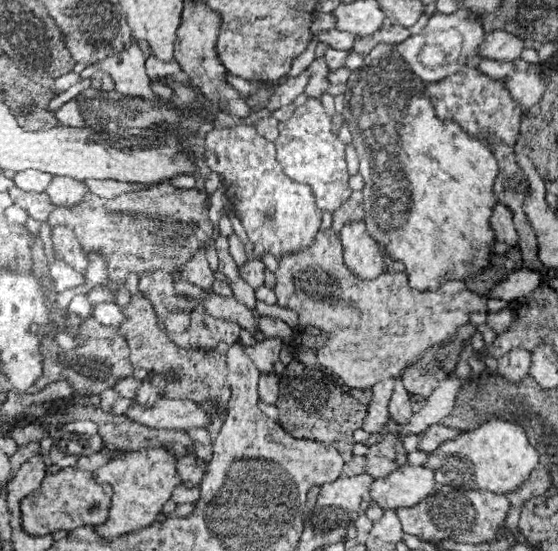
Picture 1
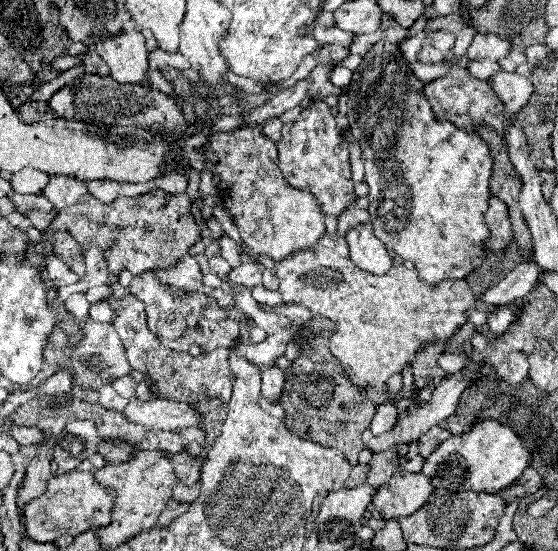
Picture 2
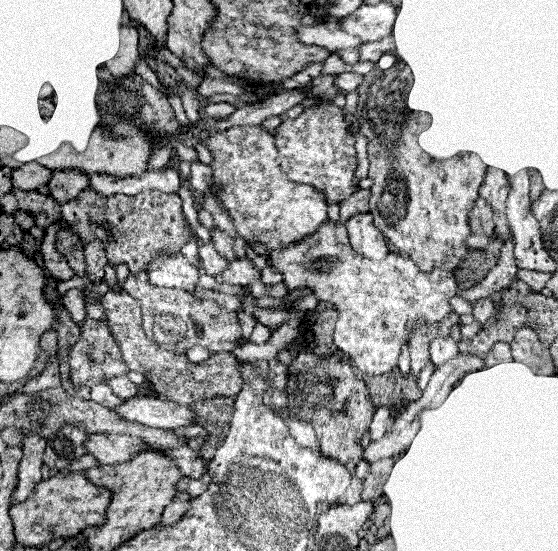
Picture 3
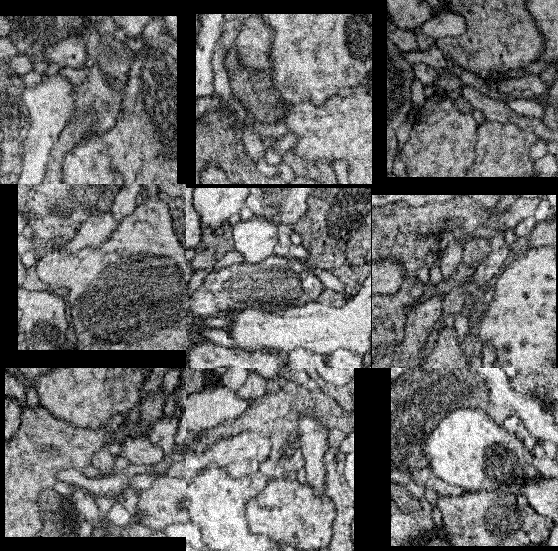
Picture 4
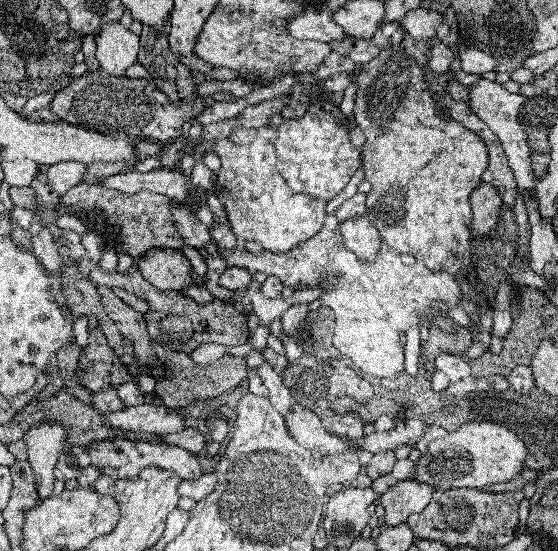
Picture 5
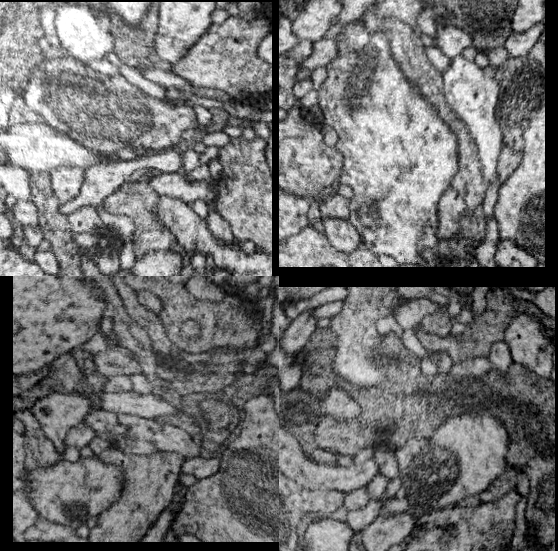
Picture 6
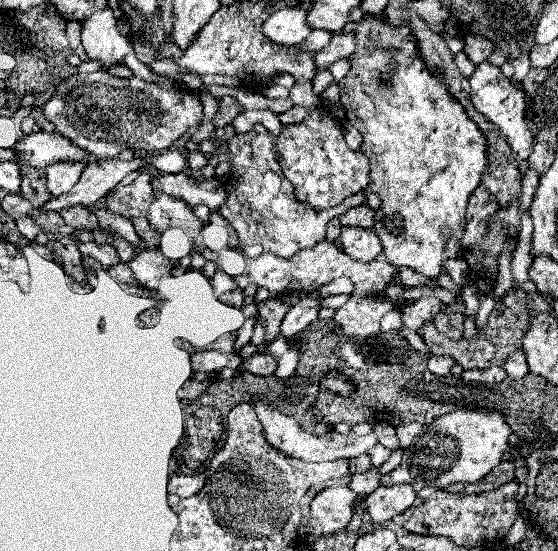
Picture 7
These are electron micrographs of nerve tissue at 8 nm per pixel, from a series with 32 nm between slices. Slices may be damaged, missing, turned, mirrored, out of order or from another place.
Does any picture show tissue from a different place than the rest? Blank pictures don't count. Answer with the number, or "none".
none

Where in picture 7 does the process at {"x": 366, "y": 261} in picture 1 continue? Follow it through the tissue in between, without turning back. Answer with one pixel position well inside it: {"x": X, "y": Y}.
{"x": 361, "y": 245}

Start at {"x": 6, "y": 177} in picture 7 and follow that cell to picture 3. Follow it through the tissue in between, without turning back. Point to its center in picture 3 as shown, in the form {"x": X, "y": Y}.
{"x": 29, "y": 177}

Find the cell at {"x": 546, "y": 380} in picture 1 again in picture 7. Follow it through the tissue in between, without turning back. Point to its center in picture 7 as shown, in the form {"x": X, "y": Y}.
{"x": 547, "y": 353}

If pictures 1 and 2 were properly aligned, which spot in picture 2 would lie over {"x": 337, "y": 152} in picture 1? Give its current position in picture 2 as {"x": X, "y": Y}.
{"x": 342, "y": 158}

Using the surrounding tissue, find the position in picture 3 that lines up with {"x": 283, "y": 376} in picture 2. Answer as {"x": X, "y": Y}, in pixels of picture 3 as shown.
{"x": 289, "y": 373}

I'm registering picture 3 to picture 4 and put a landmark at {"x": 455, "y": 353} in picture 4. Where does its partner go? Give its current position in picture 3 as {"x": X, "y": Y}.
{"x": 86, "y": 346}

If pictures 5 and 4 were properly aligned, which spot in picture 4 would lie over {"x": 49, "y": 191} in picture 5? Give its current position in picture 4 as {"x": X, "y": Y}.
{"x": 499, "y": 203}

